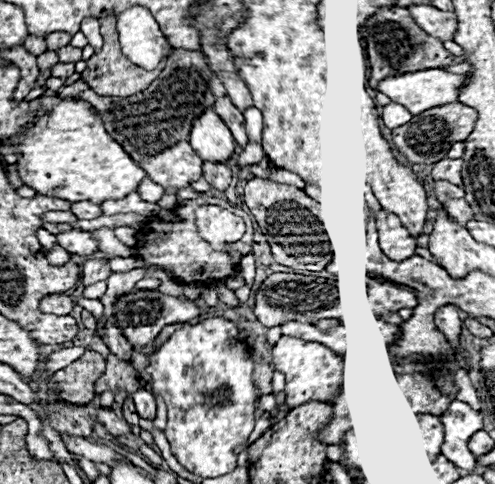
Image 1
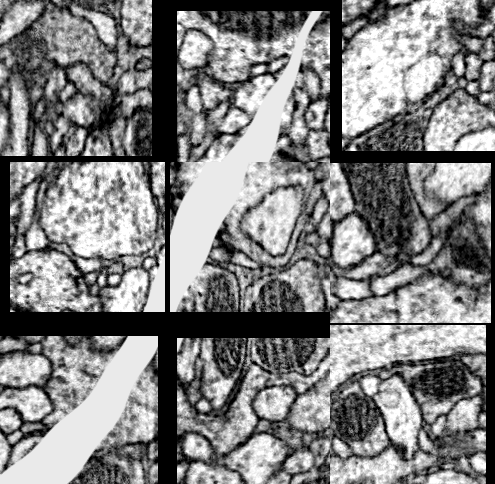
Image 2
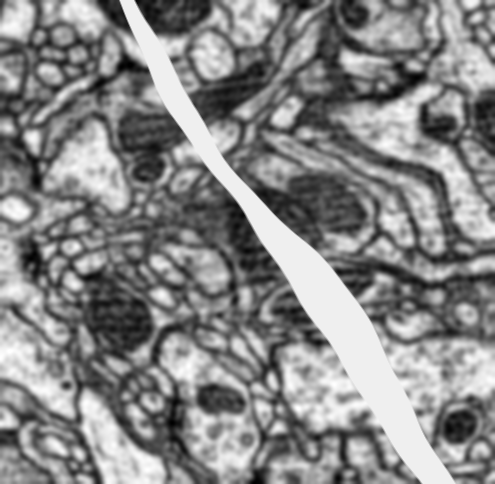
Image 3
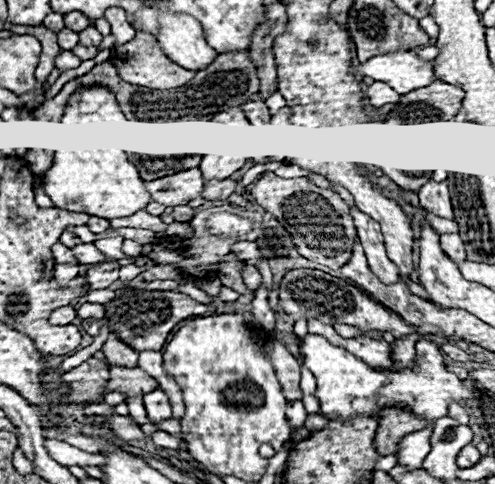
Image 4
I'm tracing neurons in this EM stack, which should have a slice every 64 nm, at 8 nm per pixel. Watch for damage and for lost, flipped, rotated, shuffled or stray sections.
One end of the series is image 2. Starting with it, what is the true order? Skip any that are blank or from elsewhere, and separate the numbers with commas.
2, 1, 4, 3

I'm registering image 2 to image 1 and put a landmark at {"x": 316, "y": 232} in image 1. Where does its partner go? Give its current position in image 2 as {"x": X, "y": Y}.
{"x": 287, "y": 358}

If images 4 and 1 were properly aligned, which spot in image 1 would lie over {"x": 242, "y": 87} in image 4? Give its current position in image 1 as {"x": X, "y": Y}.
{"x": 209, "y": 87}

